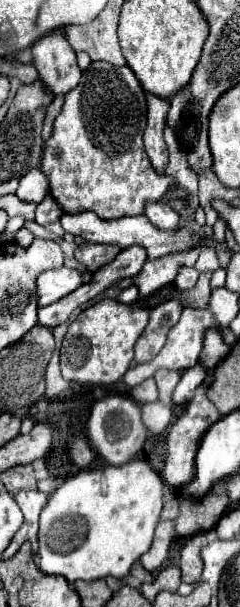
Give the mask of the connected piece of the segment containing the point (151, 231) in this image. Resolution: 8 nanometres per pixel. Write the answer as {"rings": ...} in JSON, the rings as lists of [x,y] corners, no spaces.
{"rings":[[[63,213],[59,223],[65,229],[65,233],[81,235],[89,243],[109,243],[109,245],[117,245],[121,249],[131,247],[131,245],[141,245],[141,247],[145,247],[149,261],[161,259],[161,257],[165,257],[169,253],[175,253],[175,251],[187,251],[193,245],[201,245],[199,233],[193,233],[193,231],[187,231],[187,229],[181,229],[177,233],[163,233],[163,231],[155,229],[145,215],[135,215],[131,219],[115,219],[115,221],[107,223],[107,221],[103,221],[103,219],[99,219],[97,215],[91,215],[91,213],[79,213],[79,215]]]}

